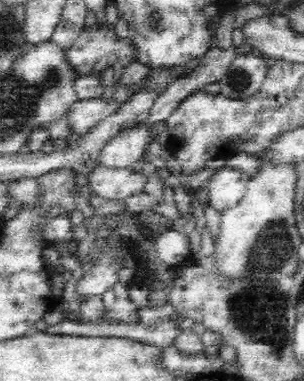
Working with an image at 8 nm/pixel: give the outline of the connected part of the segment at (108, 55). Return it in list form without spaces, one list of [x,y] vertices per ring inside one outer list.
[[[102,22],[90,31],[83,29],[72,47],[67,49],[67,55],[80,74],[90,73],[92,69],[109,71],[111,63],[117,59],[123,65],[133,61],[130,58],[130,43],[128,39],[124,41],[121,43]]]

